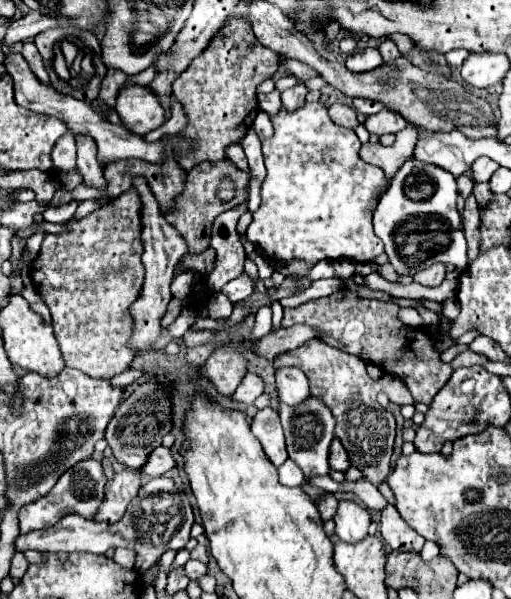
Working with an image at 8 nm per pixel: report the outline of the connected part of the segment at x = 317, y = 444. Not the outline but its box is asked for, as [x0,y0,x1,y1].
[279,398,335,486]

